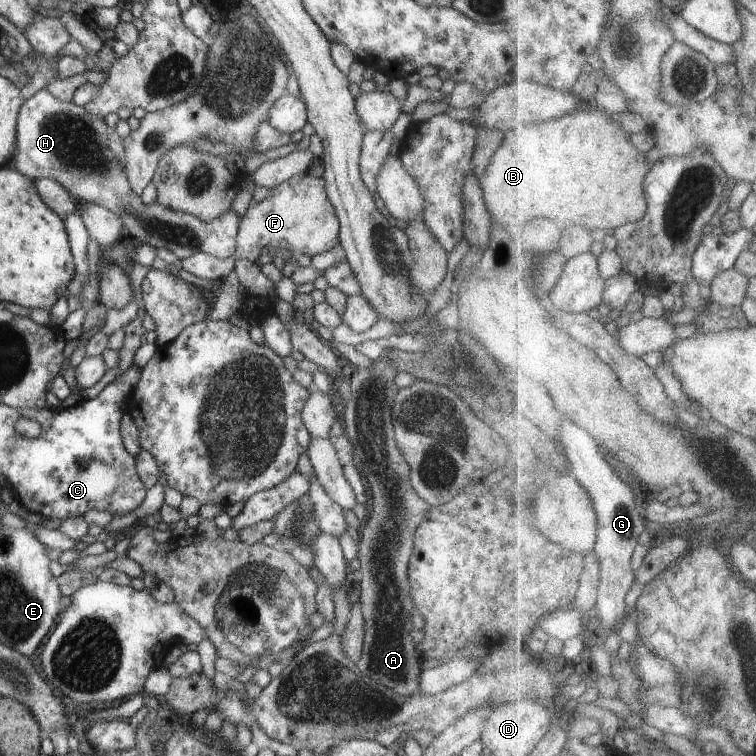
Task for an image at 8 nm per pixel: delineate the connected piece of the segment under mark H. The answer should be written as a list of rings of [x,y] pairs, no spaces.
[[[43,88],[25,100],[18,113],[11,167],[33,179],[52,178],[81,204],[94,203],[108,208],[118,220],[122,220],[124,236],[138,244],[166,248],[179,260],[190,258],[195,252],[215,256],[218,260],[234,257],[241,217],[230,209],[212,222],[202,222],[201,218],[156,202],[144,204],[130,188],[123,165],[108,146],[108,136],[112,131],[104,119],[86,112],[74,101],[66,102],[54,97],[47,88]]]

